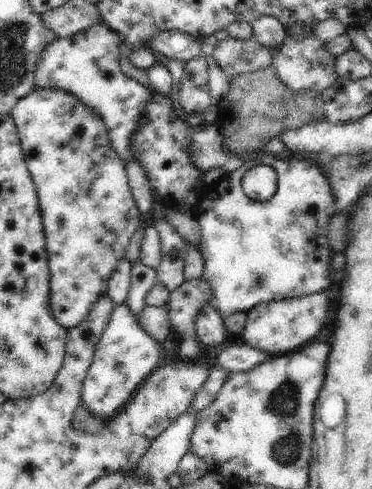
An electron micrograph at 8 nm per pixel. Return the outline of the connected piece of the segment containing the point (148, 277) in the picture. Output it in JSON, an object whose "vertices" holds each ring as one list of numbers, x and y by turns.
{"vertices":[[140,260,133,263,131,284,125,303,136,319,146,307,145,297,155,282,157,282,155,269,143,264]]}

